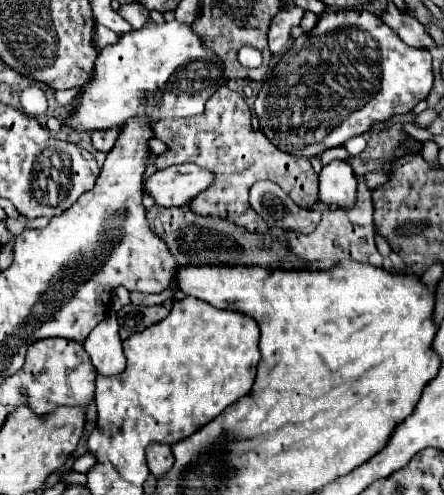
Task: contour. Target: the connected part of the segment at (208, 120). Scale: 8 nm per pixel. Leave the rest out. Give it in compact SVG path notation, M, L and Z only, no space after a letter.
M222 86L206 102L204 114L158 120L154 124L154 134L170 148L158 156L158 168L182 162L194 162L202 168L210 168L214 172L214 188L208 188L202 196L196 196L190 202L192 212L200 216L226 218L248 232L268 232L266 222L248 204L250 186L258 180L272 180L298 206L310 208L318 198L318 174L312 170L310 160L294 160L294 156L278 152L278 148L274 148L262 132L252 130L250 118L252 112L244 96L228 86Z

